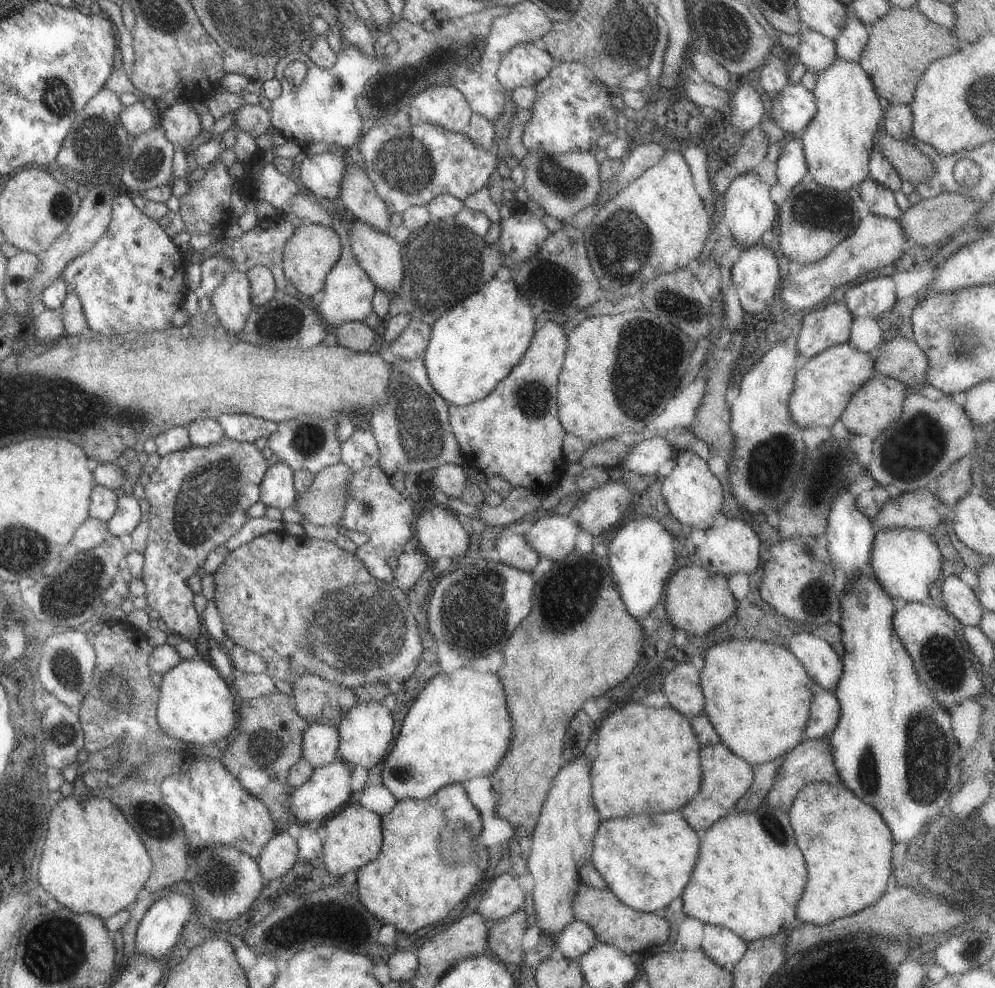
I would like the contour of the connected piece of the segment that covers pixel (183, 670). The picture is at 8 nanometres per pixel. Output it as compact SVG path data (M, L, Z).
M164 643L148 656L150 672L161 674L156 702L156 722L164 735L194 746L215 744L236 730L237 705L231 686L215 667L201 658L181 659L175 647Z

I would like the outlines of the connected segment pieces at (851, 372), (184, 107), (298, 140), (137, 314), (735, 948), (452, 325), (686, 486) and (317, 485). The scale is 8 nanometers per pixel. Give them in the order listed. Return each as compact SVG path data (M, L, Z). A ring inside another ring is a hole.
M841 343L823 350L809 360L800 362L794 376L794 383L789 395L787 406L791 418L802 430L805 428L815 428L817 426L829 428L837 420L845 405L849 402L851 395L866 383L874 374L874 361L866 352L858 351L849 343Z
M176 100L176 103L167 106L159 116L157 124L163 136L173 145L173 148L183 150L195 136L201 134L199 120L190 103Z
M342 46L336 54L335 62L326 69L319 68L300 50L282 56L274 66L274 77L280 82L280 93L270 103L268 113L270 126L277 130L286 140L291 139L300 148L316 142L349 148L358 140L367 123L356 111L357 96L361 94L365 83L386 65L388 57L366 55L357 47ZM291 60L301 60L307 66L307 76L291 86L283 78L283 68Z
M118 193L112 199L112 211L106 230L85 252L72 258L60 272L69 293L76 294L89 329L97 334L123 334L129 331L150 333L167 328L187 294L184 283L185 256L173 245L157 221L145 216L132 203L130 193Z
M704 925L702 928L700 949L719 966L733 966L747 946L748 943L729 929L717 925Z
M493 276L477 292L472 292L435 318L430 325L428 343L420 359L437 396L447 404L468 405L487 396L495 388L495 384L508 375L507 372L527 350L534 332L535 318L531 315L529 299L523 296L512 280L505 282Z
M679 451L673 458L672 470L666 477L661 477L661 496L667 511L686 528L702 531L717 525L716 518L721 515L721 484L709 472L707 463L692 452Z
M341 461L322 468L314 474L309 488L296 496L293 510L311 524L339 526L347 499L350 498L348 483L352 472Z

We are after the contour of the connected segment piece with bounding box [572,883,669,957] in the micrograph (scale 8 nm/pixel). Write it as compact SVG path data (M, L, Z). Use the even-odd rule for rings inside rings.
M579 883L572 901L572 913L575 921L581 921L591 928L597 942L613 945L632 957L649 946L663 944L669 936L669 923L660 910L646 913L632 909L606 888L594 889Z

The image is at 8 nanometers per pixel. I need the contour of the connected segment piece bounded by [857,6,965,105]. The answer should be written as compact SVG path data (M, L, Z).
M915 6L906 9L891 7L867 29L866 45L857 63L869 77L876 95L884 104L908 105L927 65L953 54L965 44L950 29L927 20Z

